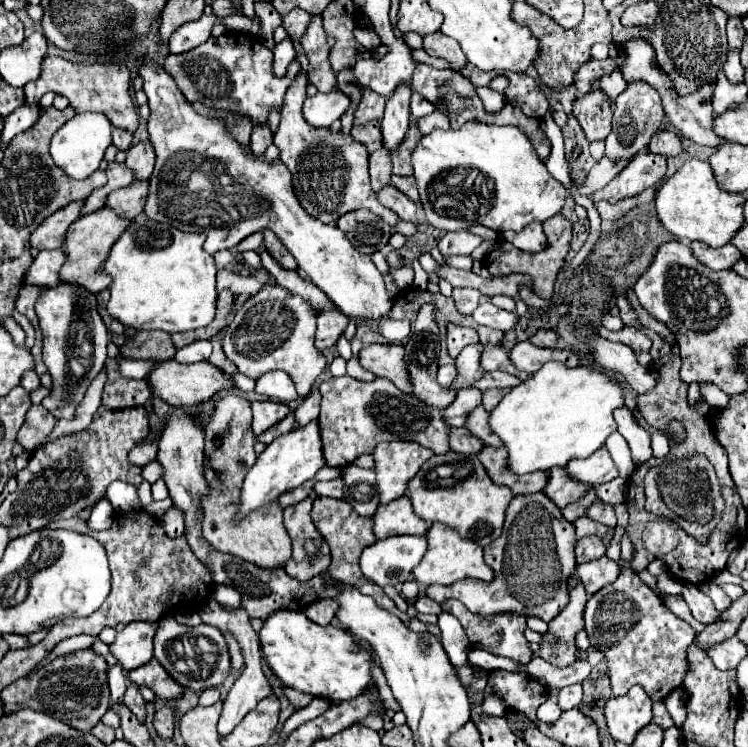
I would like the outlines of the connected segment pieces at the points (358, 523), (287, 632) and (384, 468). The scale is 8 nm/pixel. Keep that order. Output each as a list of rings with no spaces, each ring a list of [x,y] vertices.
[[[319,496],[315,498],[315,504],[313,504],[313,524],[317,526],[317,530],[323,534],[325,542],[331,546],[331,552],[333,552],[333,562],[329,566],[329,578],[335,580],[335,582],[343,582],[343,584],[351,584],[355,586],[361,594],[369,594],[375,598],[375,602],[383,608],[387,608],[389,612],[393,612],[395,616],[399,616],[411,630],[425,630],[425,624],[417,618],[411,618],[407,612],[401,612],[395,602],[377,586],[377,584],[371,584],[369,580],[363,578],[361,570],[359,570],[359,556],[361,552],[375,544],[375,536],[373,536],[373,530],[371,530],[371,518],[363,518],[363,516],[357,516],[357,512],[345,502],[345,500],[337,500],[337,498],[325,498],[325,496]]]
[[[277,610],[259,630],[261,654],[267,660],[271,672],[289,688],[299,692],[345,702],[359,696],[369,678],[369,656],[357,648],[357,642],[341,626],[319,626],[311,622],[301,610]]]
[[[381,442],[375,446],[375,474],[381,504],[397,500],[407,492],[407,480],[417,474],[423,462],[433,456],[431,450],[415,442]]]

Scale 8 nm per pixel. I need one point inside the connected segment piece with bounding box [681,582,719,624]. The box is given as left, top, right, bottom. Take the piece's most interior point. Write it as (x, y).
(703, 610)

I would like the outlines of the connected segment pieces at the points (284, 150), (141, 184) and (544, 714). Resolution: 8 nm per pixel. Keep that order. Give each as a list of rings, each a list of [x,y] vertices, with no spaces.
[[[301,74],[285,94],[285,106],[281,112],[281,124],[275,132],[275,146],[281,150],[279,158],[289,168],[293,176],[293,190],[301,204],[315,204],[315,218],[327,224],[335,224],[335,220],[347,212],[365,208],[377,216],[381,216],[389,226],[395,226],[399,218],[395,212],[379,204],[375,192],[369,186],[367,172],[367,150],[363,144],[351,140],[351,136],[331,134],[329,128],[311,128],[303,116],[301,106],[307,98],[305,94],[307,80]]]
[[[139,180],[139,182],[131,182],[125,188],[111,192],[105,200],[105,206],[115,210],[119,218],[133,220],[143,212],[145,198],[147,198],[147,180]]]
[[[549,688],[549,698],[547,698],[547,702],[537,710],[537,718],[541,720],[541,722],[545,722],[545,724],[551,724],[551,722],[555,722],[559,716],[561,716],[561,708],[559,708],[559,704],[557,704],[557,700],[559,700],[559,690],[561,688]]]

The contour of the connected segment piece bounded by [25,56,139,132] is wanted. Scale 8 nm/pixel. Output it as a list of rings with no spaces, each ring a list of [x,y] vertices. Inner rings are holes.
[[[47,56],[41,64],[41,76],[25,84],[25,98],[29,104],[37,104],[43,94],[55,92],[69,100],[69,106],[77,112],[99,112],[115,128],[135,132],[139,116],[129,94],[129,70],[125,66],[103,66],[103,64],[73,64],[59,56]]]

